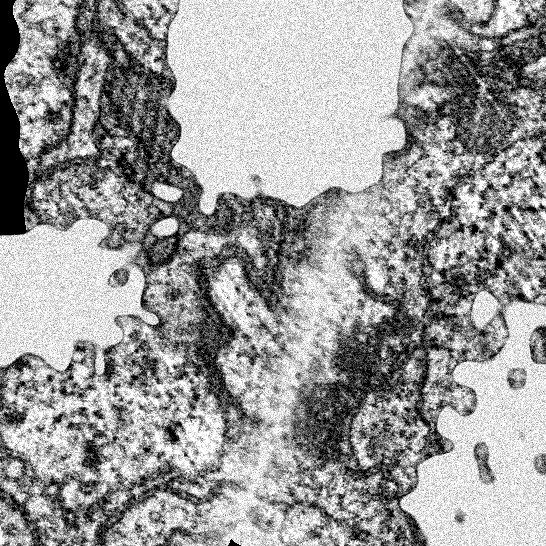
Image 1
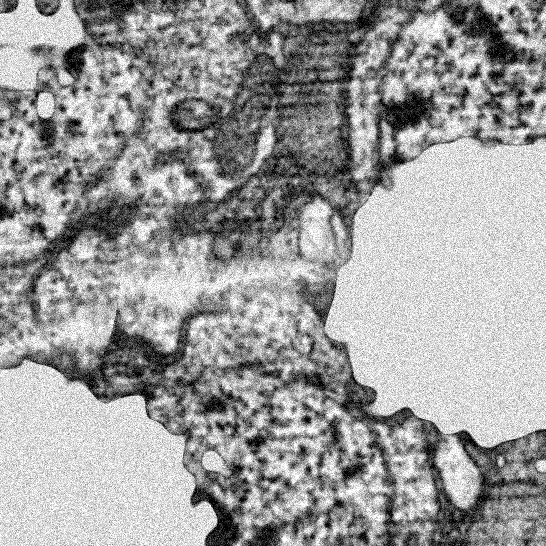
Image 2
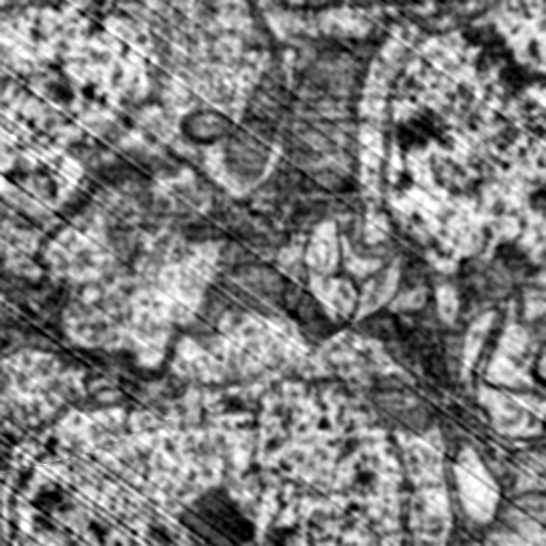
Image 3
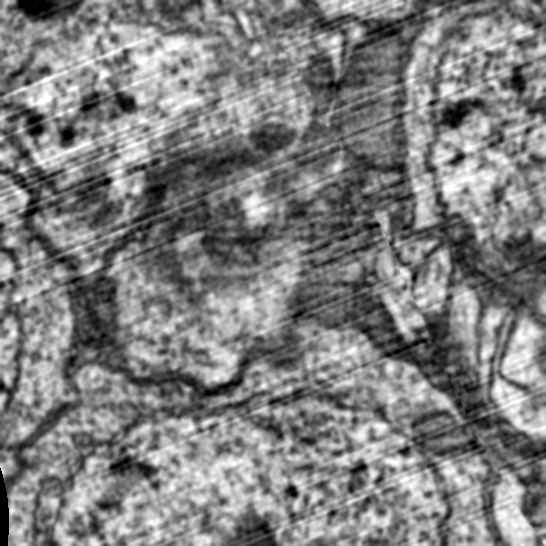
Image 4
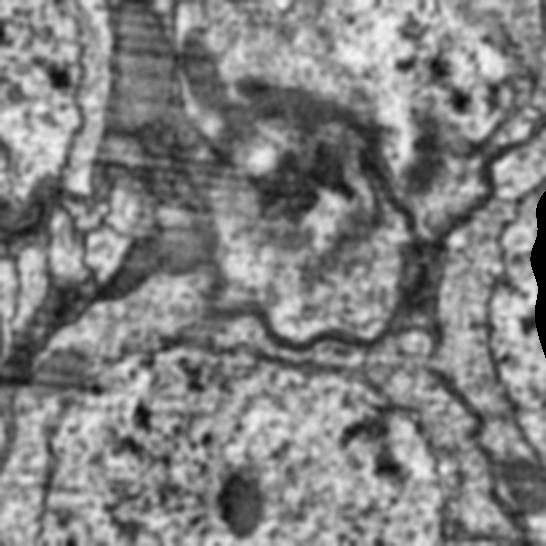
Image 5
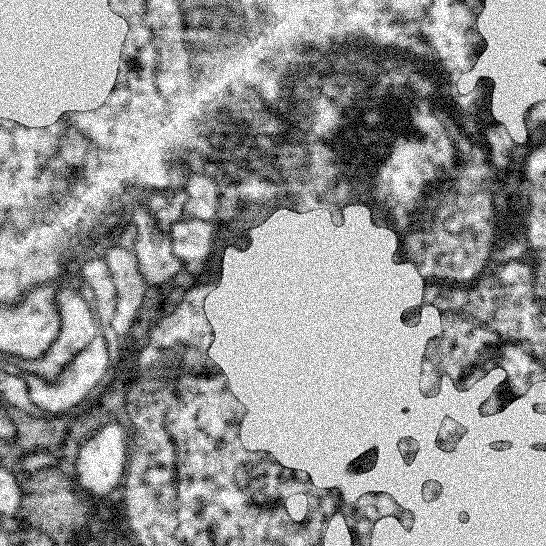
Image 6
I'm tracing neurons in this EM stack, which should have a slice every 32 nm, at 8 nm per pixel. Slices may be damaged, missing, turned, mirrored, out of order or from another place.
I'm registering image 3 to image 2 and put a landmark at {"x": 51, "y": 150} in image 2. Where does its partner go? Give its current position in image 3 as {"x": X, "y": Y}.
{"x": 68, "y": 113}

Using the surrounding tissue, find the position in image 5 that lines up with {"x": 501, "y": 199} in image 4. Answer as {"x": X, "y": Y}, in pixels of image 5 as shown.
{"x": 4, "y": 155}

